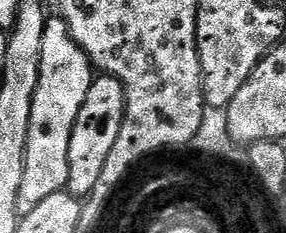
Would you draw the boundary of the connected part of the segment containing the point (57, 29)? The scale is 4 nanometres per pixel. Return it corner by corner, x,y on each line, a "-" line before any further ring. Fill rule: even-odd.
57,17
47,18
44,45
40,45
40,81
32,101
32,121
28,124
24,181
20,184
20,197
16,201
19,216
32,213
32,209
36,209
40,201
52,197
52,193
66,190
68,141
72,141
72,129
76,117
80,117
80,105
84,105
84,97
88,97
88,89
95,78
90,58
80,45
76,45
66,22

